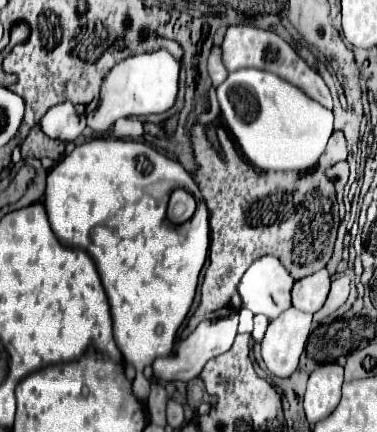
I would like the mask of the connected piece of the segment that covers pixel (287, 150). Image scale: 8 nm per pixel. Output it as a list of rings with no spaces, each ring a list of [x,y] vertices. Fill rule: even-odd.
[[[243,68],[227,76],[227,80],[217,88],[217,100],[221,106],[221,120],[237,140],[243,156],[259,170],[295,170],[305,172],[313,168],[319,156],[325,152],[327,140],[333,134],[333,112],[311,100],[303,90],[279,78],[273,72]]]

